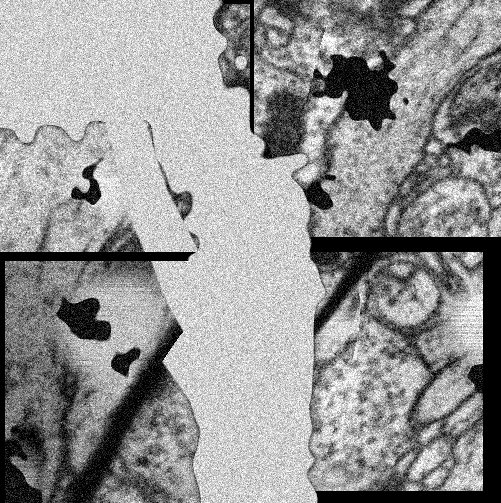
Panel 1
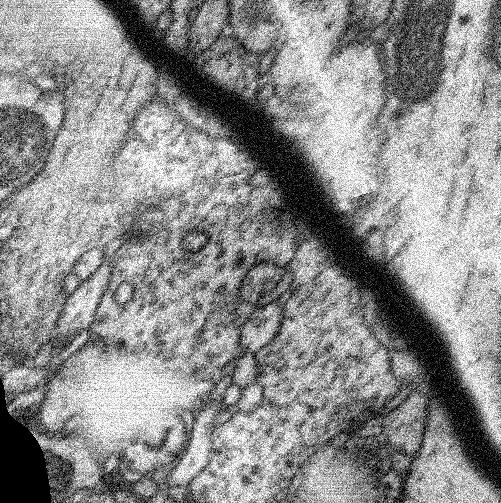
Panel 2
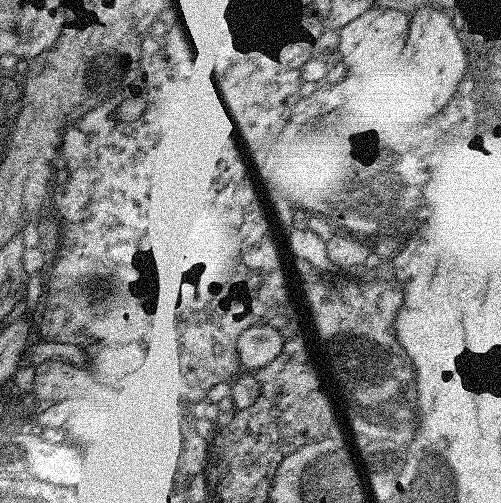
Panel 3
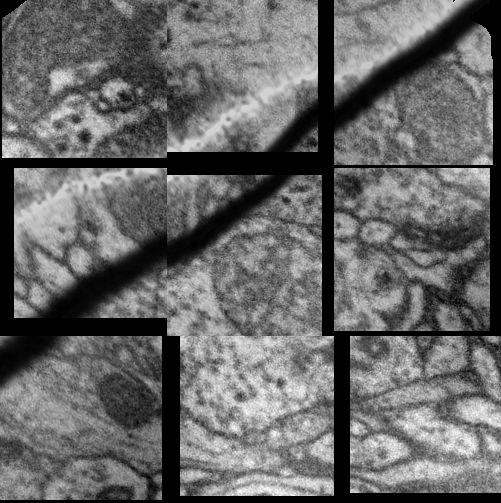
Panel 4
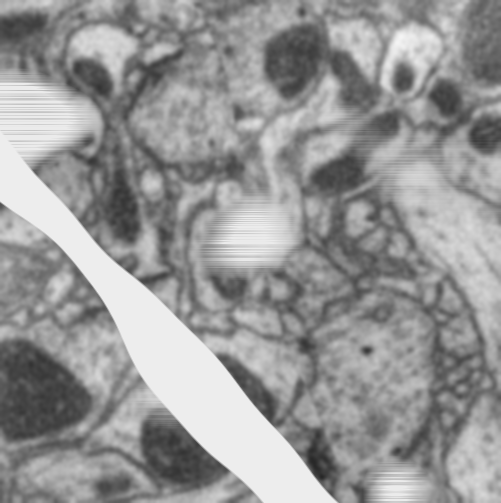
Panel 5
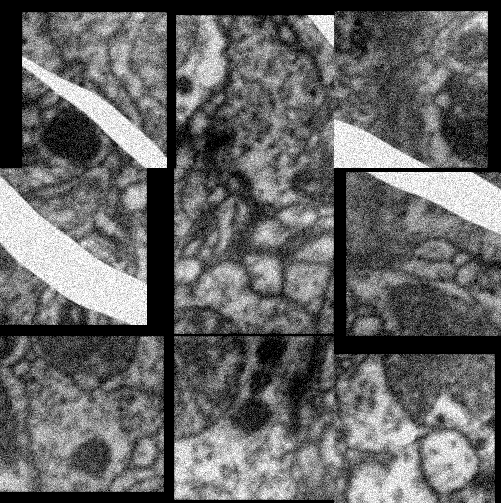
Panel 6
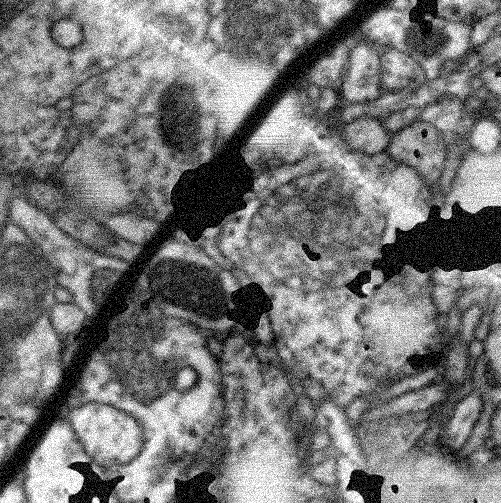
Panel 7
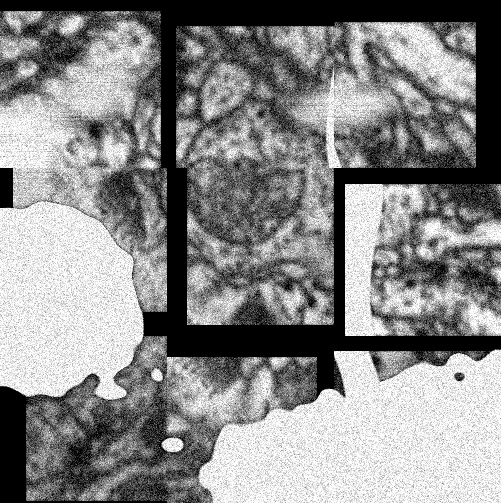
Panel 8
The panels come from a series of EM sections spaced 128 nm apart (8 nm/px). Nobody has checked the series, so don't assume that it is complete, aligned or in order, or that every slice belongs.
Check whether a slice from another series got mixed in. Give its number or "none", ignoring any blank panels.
5

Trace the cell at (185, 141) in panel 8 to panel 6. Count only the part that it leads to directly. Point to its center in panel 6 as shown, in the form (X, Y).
(266, 269)

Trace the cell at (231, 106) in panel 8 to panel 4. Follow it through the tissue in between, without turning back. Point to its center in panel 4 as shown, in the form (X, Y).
(449, 356)

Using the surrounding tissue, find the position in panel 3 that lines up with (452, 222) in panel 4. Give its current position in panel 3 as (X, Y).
(232, 457)

